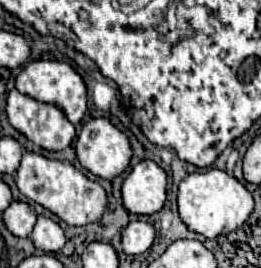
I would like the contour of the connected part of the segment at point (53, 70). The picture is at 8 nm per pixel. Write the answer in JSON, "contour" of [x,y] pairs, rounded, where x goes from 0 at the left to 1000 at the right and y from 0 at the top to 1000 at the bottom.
{"contour":[[[138,224],[115,231],[84,254],[84,269],[61,284],[61,336],[146,373],[146,381],[176,381],[176,388],[222,388],[222,403],[238,403],[238,418],[253,425],[253,440],[276,463],[299,463],[314,448],[314,433],[330,425],[330,396],[337,396],[337,358],[330,358],[330,321],[322,299],[307,291],[307,276],[253,231],[222,231],[222,224]]]}

